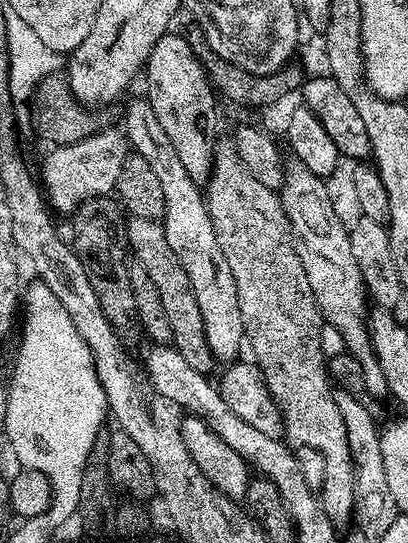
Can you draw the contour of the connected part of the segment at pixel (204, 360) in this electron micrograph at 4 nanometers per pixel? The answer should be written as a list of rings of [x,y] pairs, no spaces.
[[[130,218],[125,225],[125,242],[129,244],[132,258],[143,269],[147,269],[147,277],[155,284],[159,292],[159,301],[163,301],[163,309],[167,312],[167,322],[173,334],[172,346],[199,373],[208,376],[215,366],[211,345],[207,345],[207,333],[203,333],[203,313],[199,313],[199,301],[195,301],[195,289],[191,289],[191,281],[183,265],[179,265],[179,257],[175,257],[175,249],[167,241],[164,226],[155,219]]]

